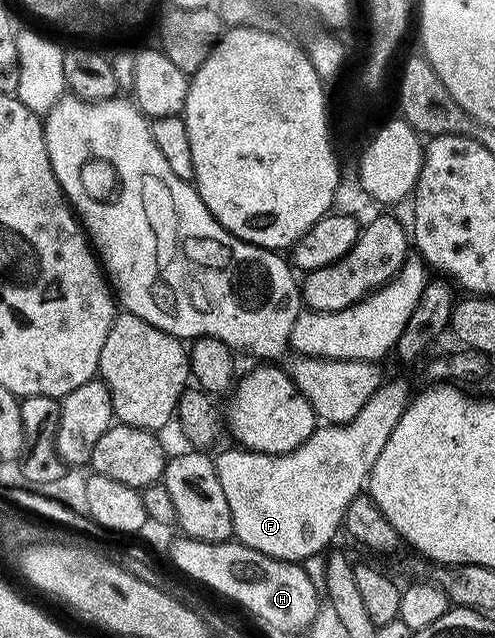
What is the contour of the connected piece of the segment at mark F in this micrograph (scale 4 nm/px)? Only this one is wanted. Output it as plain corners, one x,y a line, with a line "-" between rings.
404,378
385,380
350,422
317,426
312,435
291,452
270,455
233,447
216,453
213,456
213,467
230,507
229,522
235,540
278,560
302,563
311,556
321,554
333,539
336,529
338,531
341,528
350,500
363,490
370,469
382,451
382,446
389,440
394,425
408,407
411,397

